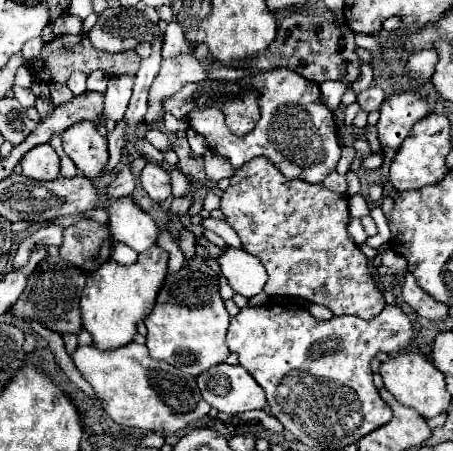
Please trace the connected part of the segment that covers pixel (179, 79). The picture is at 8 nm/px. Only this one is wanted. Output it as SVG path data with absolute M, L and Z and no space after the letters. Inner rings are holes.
M180 55L174 59L162 61L160 73L156 75L150 97L148 97L148 111L146 111L146 123L158 125L162 121L164 105L162 99L174 95L190 81L204 81L206 79L206 61L198 61L194 55Z

